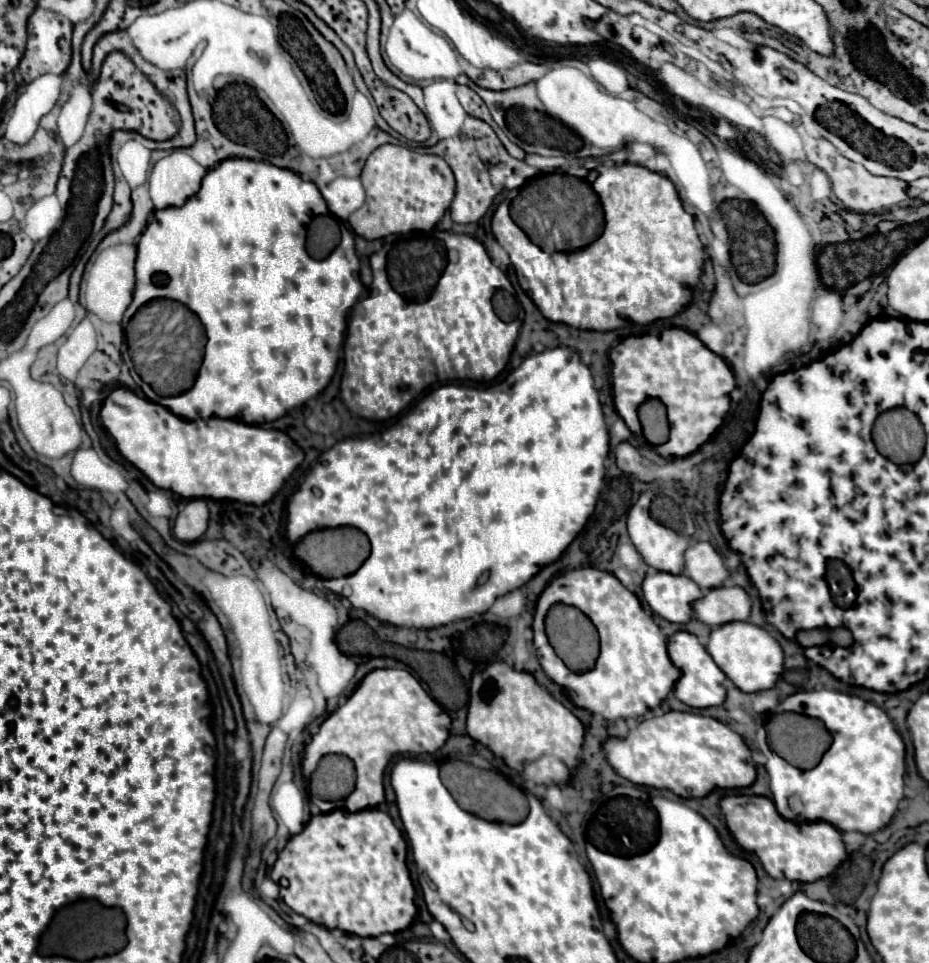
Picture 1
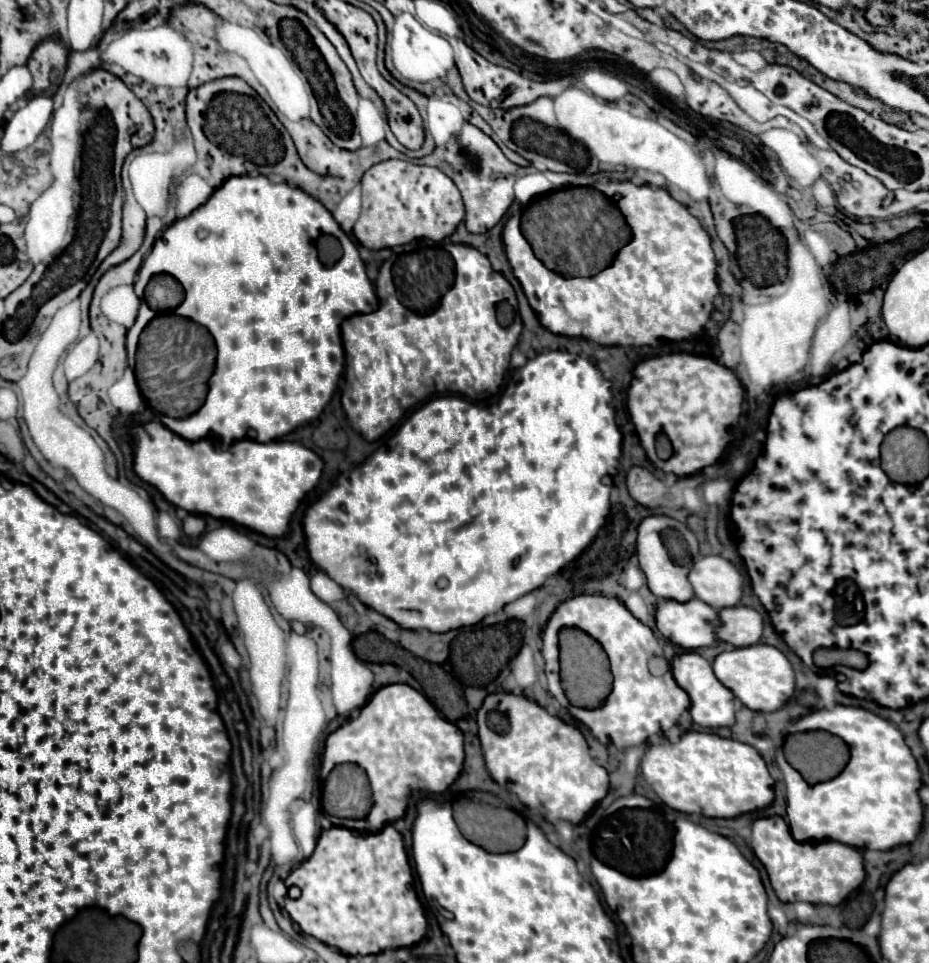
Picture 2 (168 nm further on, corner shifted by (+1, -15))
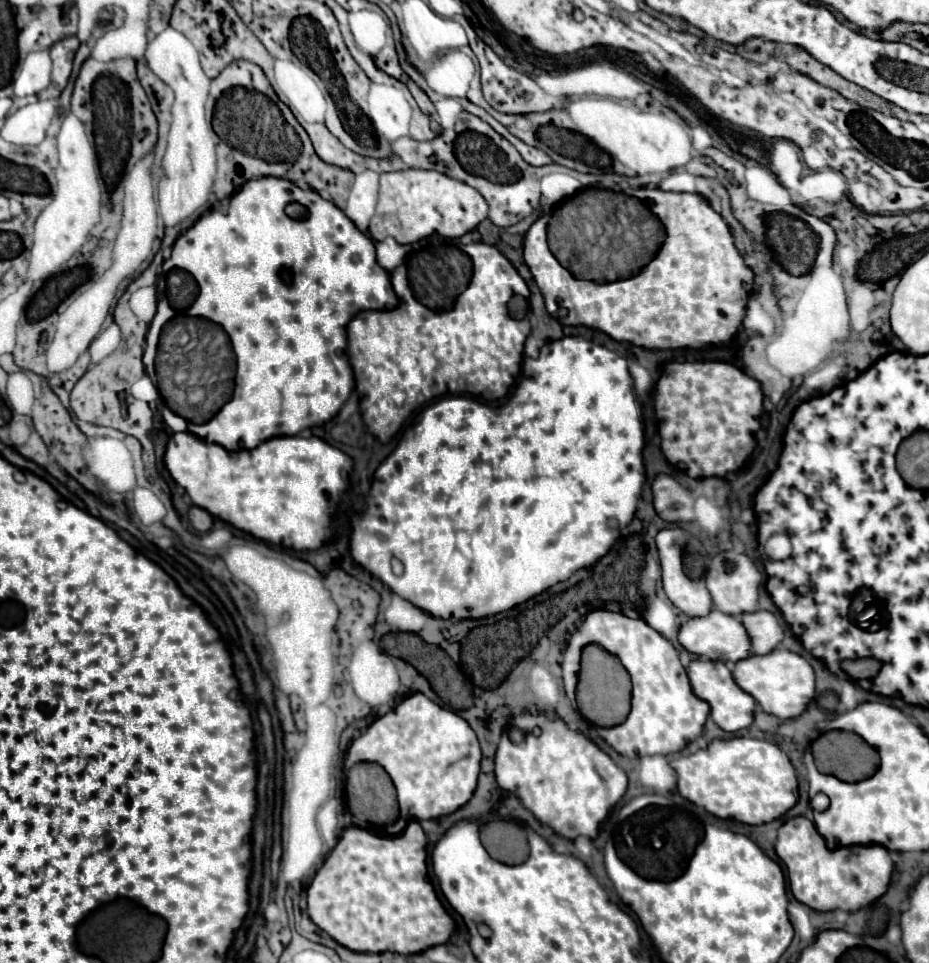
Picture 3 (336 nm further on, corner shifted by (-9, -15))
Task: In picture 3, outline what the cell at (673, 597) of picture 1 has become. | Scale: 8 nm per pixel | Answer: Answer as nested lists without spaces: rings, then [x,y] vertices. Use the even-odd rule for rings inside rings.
[[[712,609],[706,617],[690,617],[682,623],[678,641],[694,655],[718,659],[718,661],[740,661],[750,655],[750,639],[746,635],[746,629],[742,627],[740,619],[734,615],[726,615],[718,609]]]

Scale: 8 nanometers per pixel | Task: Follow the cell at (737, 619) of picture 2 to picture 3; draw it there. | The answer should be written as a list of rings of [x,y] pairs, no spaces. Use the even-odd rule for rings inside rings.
[[[754,611],[754,613],[746,613],[740,617],[742,625],[746,627],[748,635],[750,635],[750,643],[752,649],[750,653],[756,655],[766,655],[770,653],[784,637],[782,627],[778,625],[776,617],[770,611]]]

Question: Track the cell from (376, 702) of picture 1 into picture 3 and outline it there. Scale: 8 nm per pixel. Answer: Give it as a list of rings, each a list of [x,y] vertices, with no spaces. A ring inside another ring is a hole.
[[[410,693],[392,711],[368,725],[366,733],[352,739],[344,767],[372,761],[386,769],[398,793],[400,817],[396,825],[404,829],[410,819],[436,819],[468,803],[480,773],[480,757],[476,733],[462,717],[422,693]]]

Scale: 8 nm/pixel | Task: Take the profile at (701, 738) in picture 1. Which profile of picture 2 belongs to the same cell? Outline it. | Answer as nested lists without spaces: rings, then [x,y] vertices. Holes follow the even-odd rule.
[[[688,731],[678,743],[670,745],[652,745],[642,759],[642,775],[654,789],[654,793],[672,809],[682,813],[696,813],[704,817],[722,817],[732,819],[742,813],[764,809],[774,801],[774,779],[768,773],[766,761],[762,755],[740,741],[722,739],[712,733]]]

